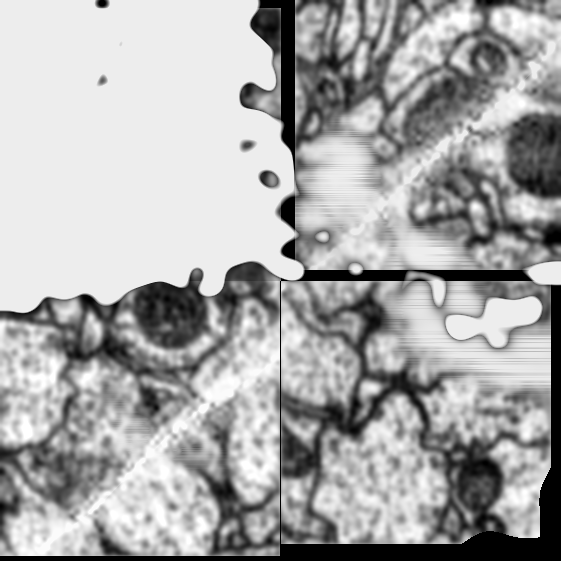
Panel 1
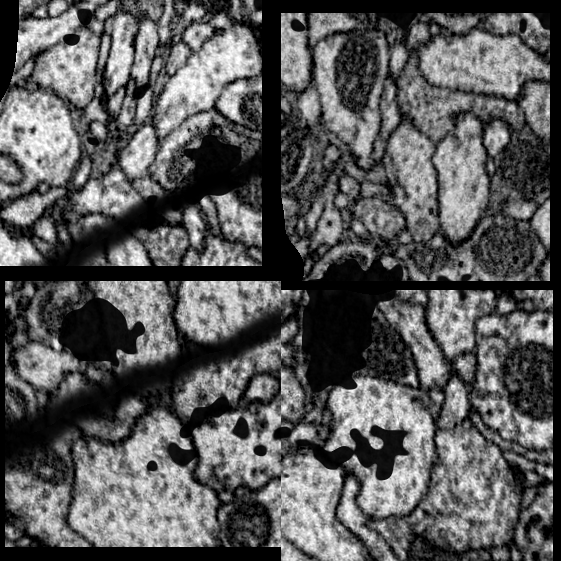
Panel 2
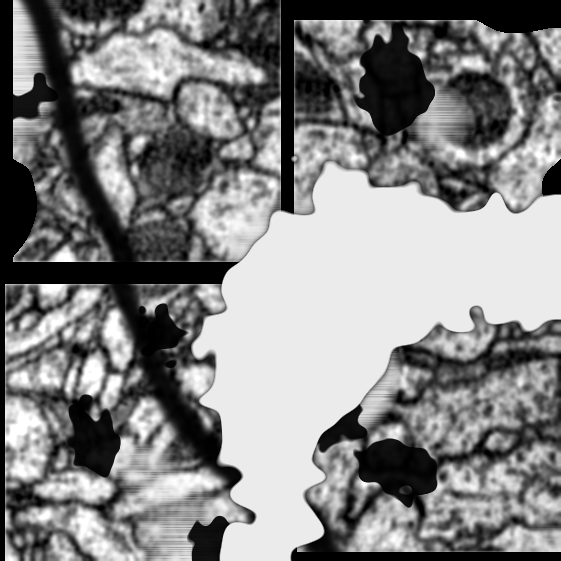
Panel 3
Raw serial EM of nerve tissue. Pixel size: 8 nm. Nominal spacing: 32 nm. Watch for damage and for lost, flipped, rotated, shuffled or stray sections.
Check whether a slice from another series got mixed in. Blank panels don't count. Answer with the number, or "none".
none

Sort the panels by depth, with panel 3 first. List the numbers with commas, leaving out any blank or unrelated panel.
3, 1, 2

